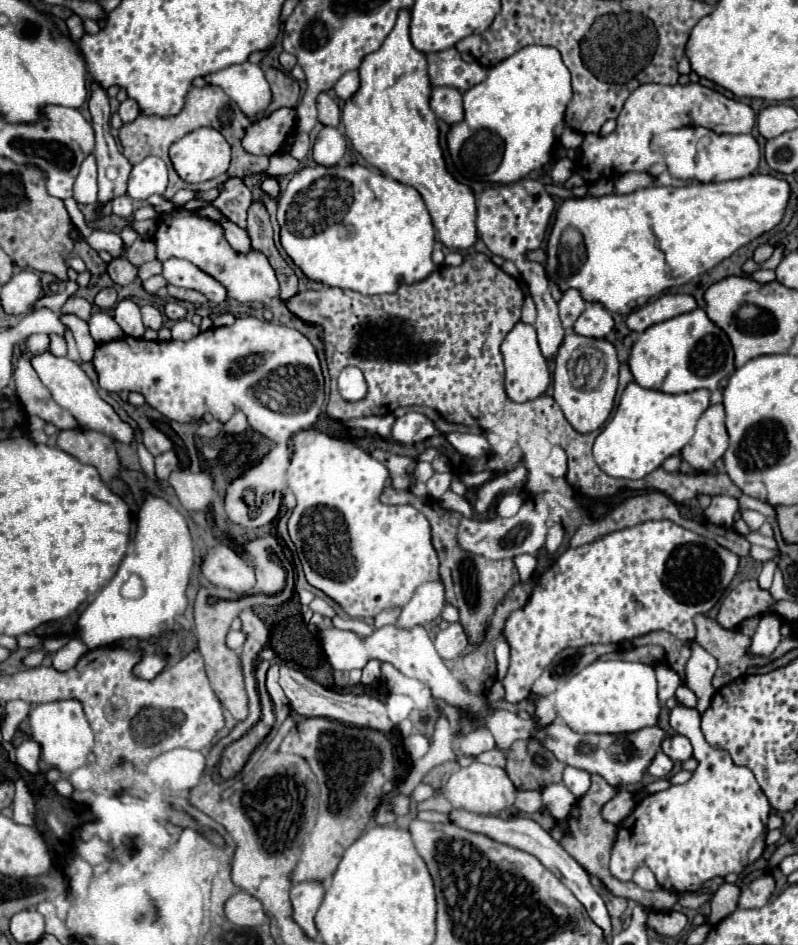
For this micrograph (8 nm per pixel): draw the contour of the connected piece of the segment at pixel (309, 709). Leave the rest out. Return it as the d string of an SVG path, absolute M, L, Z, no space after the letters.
M280 666L280 686L284 688L284 692L290 700L290 708L294 712L298 712L300 716L336 718L338 722L348 722L352 726L368 726L368 728L374 728L380 732L392 730L392 722L386 714L386 706L372 696L354 696L354 694L340 694L340 692L328 690L328 688L320 686L318 682L306 678L298 668L290 668L290 666Z

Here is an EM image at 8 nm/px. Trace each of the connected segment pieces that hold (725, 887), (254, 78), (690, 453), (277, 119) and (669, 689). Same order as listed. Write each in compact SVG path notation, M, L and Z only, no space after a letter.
M724 882L724 884L712 894L712 902L710 902L710 904L712 904L712 912L710 912L706 924L714 926L714 924L718 924L722 918L730 916L730 914L736 910L740 892L742 892L740 886Z
M244 62L228 66L220 72L206 76L206 80L220 86L240 106L240 110L248 114L248 118L258 116L272 102L270 84L258 64Z
M714 404L700 416L696 424L696 434L682 448L680 456L668 458L662 464L662 468L666 472L678 472L678 462L686 460L694 470L708 472L714 468L716 460L724 456L726 448L728 448L728 434L724 426L724 406Z
M280 108L272 112L268 118L262 118L254 122L242 140L242 146L250 154L276 154L284 142L286 136L292 134L296 126L296 112L292 108Z
M664 664L656 666L656 678L658 678L658 700L660 700L660 704L664 704L668 698L674 696L676 688L682 682L680 682L680 676L672 668L668 668Z

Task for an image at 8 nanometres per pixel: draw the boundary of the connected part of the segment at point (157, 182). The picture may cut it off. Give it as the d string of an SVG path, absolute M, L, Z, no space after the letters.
M148 156L132 168L128 180L128 196L134 200L146 200L152 194L164 194L166 186L168 186L166 164L156 156Z

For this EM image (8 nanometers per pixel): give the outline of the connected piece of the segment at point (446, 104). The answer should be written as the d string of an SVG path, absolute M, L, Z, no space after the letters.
M450 86L432 88L430 106L432 106L434 114L440 120L444 120L446 124L450 124L450 126L464 120L464 114L462 114L462 94L456 88L450 88Z

